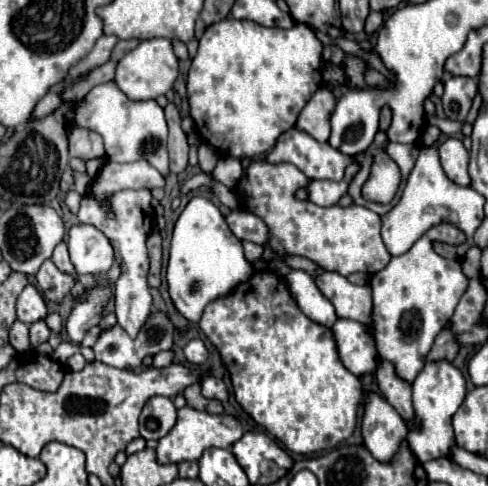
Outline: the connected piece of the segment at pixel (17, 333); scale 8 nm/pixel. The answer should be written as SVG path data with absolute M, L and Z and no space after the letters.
M14 321L12 327L10 327L10 345L12 345L18 353L28 353L28 351L30 351L28 329L30 329L30 325L26 325L26 323L22 323L22 321Z

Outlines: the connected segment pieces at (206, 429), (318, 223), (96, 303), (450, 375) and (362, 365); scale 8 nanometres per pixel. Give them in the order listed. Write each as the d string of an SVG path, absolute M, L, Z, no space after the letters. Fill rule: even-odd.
M192 407L178 409L178 421L172 431L158 441L156 453L160 463L180 463L180 461L196 461L210 447L230 447L244 435L242 425L232 415L212 415L206 411L196 411Z
M256 161L240 177L236 185L236 195L238 201L248 207L248 211L256 213L268 223L268 227L272 229L268 245L280 257L302 255L320 265L322 269L336 271L340 275L350 275L356 271L374 275L384 269L390 261L390 253L386 251L380 237L380 215L360 205L318 207L312 201L298 201L294 193L306 185L308 177L290 163L270 165L266 161ZM278 225L282 229L276 229ZM282 231L286 237L282 237Z
M100 283L90 289L88 297L74 305L68 321L66 321L66 335L72 343L80 343L86 335L86 331L100 323L102 305L112 297L112 289L106 283Z
M430 361L424 365L420 375L412 383L412 403L416 409L418 429L410 429L408 433L410 449L420 463L450 455L450 447L454 445L452 415L462 405L464 397L466 397L466 379L460 373L460 369L456 369L450 361Z
M338 319L332 325L332 333L340 361L348 371L352 371L356 377L376 371L380 357L368 325L360 325L360 321Z

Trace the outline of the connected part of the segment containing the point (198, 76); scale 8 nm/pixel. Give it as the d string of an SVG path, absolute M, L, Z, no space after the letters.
M228 17L210 25L200 37L198 53L190 65L188 101L196 131L228 157L262 157L270 151L276 139L294 127L298 113L322 85L322 43L308 25L296 23L292 29L268 29L252 21Z

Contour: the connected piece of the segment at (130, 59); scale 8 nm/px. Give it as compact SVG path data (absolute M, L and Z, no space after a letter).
M156 37L142 41L136 49L128 51L118 61L114 81L130 101L144 101L144 99L156 99L158 95L166 95L172 89L176 77L178 77L178 59L172 51L172 43L168 39Z

